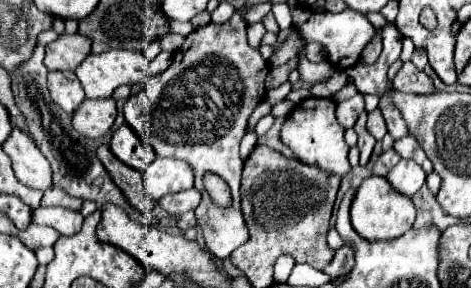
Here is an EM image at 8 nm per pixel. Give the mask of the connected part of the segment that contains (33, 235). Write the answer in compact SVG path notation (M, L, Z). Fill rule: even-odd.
M29 225L25 231L19 231L19 239L31 249L39 249L39 247L49 247L57 241L59 233L53 227L47 225Z

